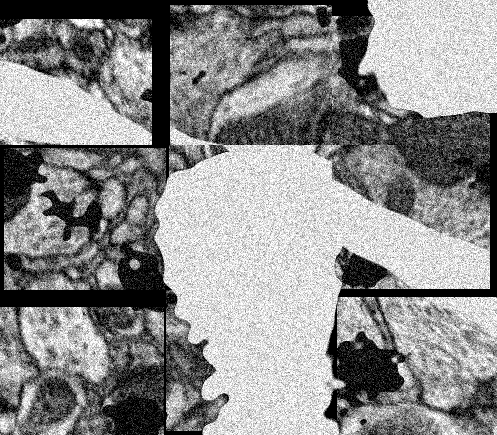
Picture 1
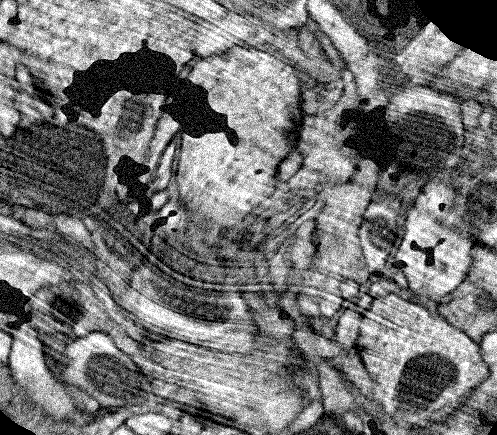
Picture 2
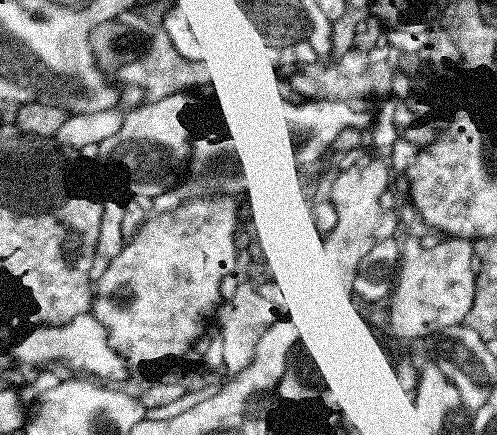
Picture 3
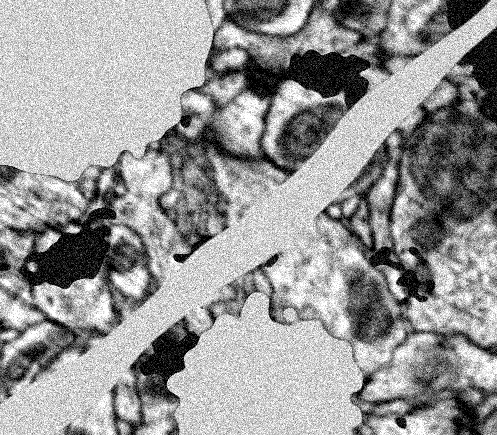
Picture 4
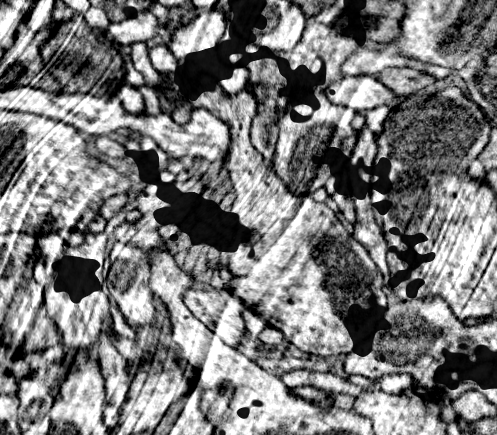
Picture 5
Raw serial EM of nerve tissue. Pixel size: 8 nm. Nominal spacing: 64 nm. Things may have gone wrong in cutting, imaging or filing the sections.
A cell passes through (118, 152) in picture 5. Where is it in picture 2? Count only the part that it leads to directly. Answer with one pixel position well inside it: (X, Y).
(351, 366)

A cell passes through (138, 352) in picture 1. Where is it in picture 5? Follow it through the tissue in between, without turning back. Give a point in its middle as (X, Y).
(160, 383)

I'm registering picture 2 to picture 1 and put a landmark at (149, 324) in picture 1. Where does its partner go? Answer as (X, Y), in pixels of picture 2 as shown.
(361, 206)

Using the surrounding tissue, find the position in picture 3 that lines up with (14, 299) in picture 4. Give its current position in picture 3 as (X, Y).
(491, 309)

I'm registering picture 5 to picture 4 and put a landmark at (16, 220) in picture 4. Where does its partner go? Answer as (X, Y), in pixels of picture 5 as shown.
(14, 224)

